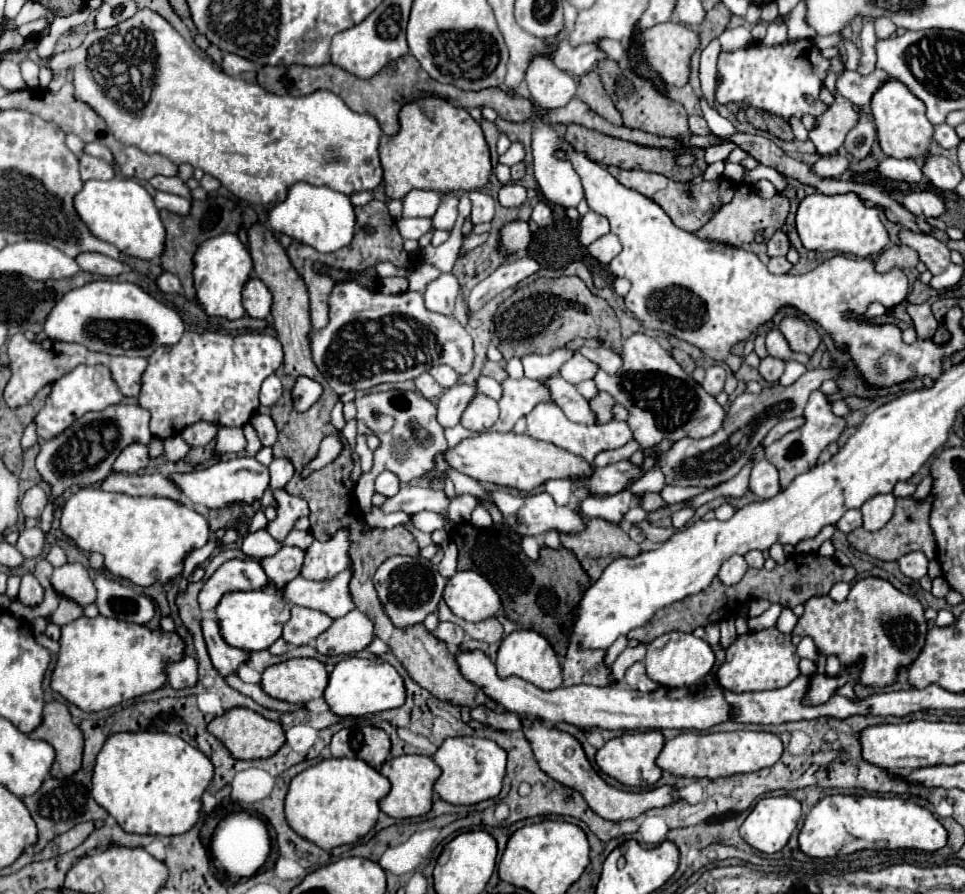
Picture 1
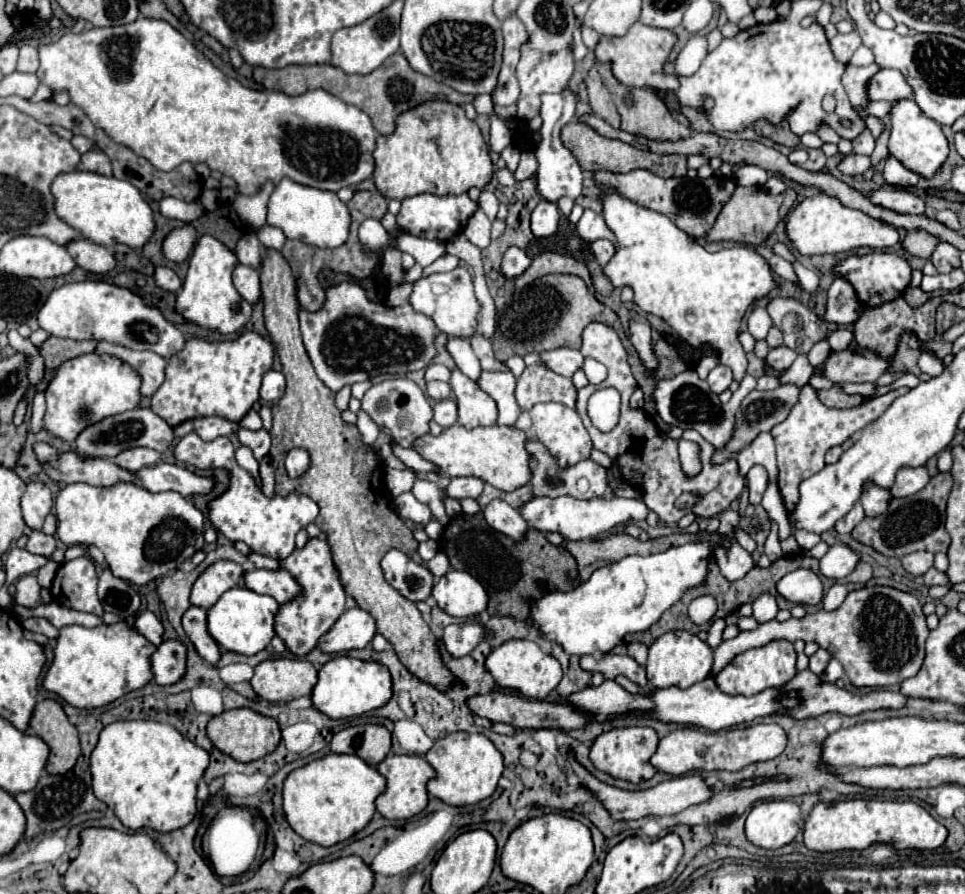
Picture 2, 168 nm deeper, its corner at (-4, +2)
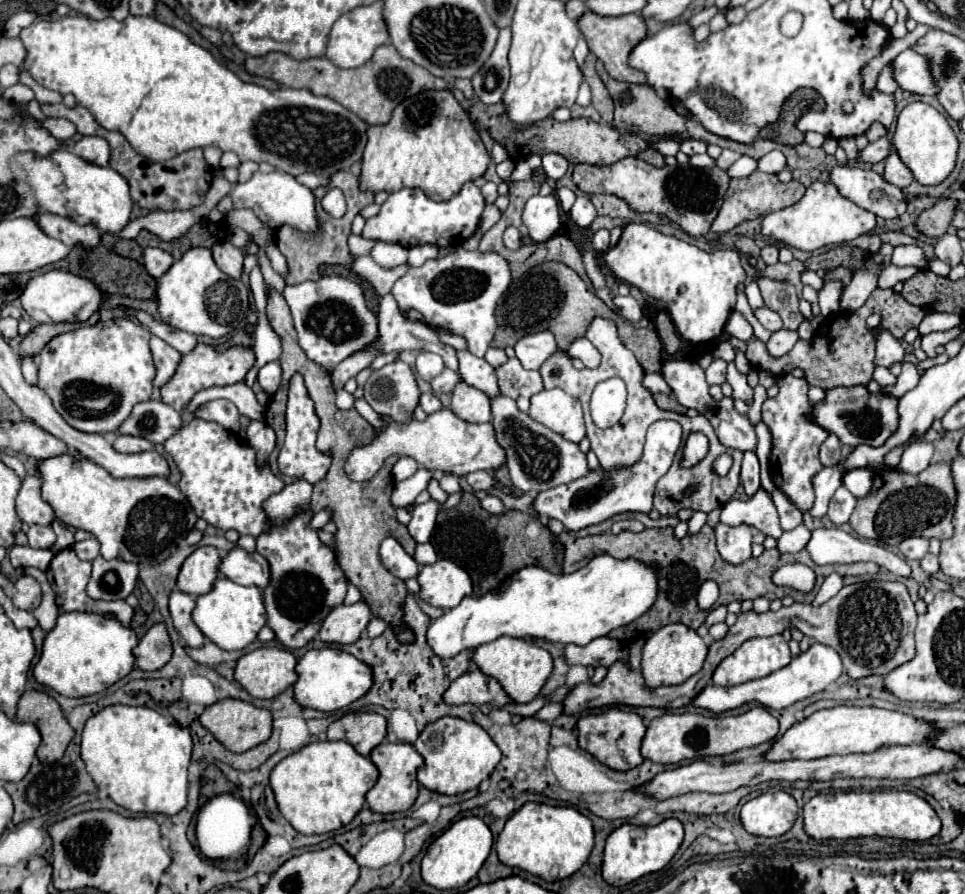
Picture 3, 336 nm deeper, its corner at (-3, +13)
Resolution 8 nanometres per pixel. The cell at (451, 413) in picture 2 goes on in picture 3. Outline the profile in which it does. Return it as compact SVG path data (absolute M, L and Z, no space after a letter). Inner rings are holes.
M422 393L418 405L420 405L426 413L434 413L434 411L442 409L442 403L440 403L440 399L438 399L434 393Z

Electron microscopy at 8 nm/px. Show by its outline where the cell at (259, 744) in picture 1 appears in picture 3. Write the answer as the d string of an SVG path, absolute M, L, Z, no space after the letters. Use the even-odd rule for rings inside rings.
M224 699L204 709L200 715L200 723L232 753L244 753L264 741L268 741L272 733L272 715L266 709L258 709L252 703L240 699Z

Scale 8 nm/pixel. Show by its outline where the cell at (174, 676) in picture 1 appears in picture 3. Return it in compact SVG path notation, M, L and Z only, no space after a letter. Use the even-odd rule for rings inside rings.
M158 623L158 625L150 627L140 637L140 641L132 653L134 653L136 665L142 671L156 671L162 665L166 665L168 659L172 657L172 645L170 645L170 637L166 633L166 625Z

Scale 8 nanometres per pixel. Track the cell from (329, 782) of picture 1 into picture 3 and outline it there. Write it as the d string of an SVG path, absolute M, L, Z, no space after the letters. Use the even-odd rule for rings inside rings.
M346 741L308 743L302 749L298 749L296 753L284 757L284 761L280 761L276 765L276 769L272 769L272 773L270 773L270 785L272 785L280 813L298 833L304 833L304 835L328 833L328 831L336 831L336 829L348 825L354 819L354 815L362 809L364 795L374 787L376 779L378 779L376 765L368 757L362 757Z

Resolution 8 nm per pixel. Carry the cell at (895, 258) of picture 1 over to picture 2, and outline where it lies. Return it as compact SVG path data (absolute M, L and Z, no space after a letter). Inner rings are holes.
M915 230L915 232L909 232L909 234L905 236L905 240L901 242L901 246L903 246L909 254L913 254L913 256L917 256L917 258L929 258L929 256L933 254L935 246L937 246L937 238L931 236L929 232Z

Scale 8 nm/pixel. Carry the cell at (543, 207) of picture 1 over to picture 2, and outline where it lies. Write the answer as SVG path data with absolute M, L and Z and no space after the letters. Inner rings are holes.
M541 200L531 214L531 230L537 238L545 238L555 234L559 226L559 208L555 202Z

